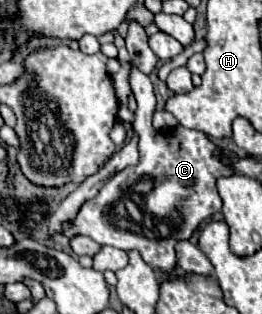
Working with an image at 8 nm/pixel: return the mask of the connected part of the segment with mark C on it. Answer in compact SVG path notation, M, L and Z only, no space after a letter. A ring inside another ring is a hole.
M133 63L129 71L129 85L137 99L133 129L139 133L139 163L111 177L95 199L83 203L79 215L75 215L71 223L63 223L63 233L69 239L87 235L99 245L111 245L123 251L135 249L151 267L171 271L177 263L173 249L175 243L179 239L189 239L203 225L203 221L221 209L215 181L221 175L231 175L233 169L225 167L215 157L217 145L211 143L205 133L181 129L181 147L175 147L173 137L153 129L153 83ZM117 201L123 205L115 207Z

